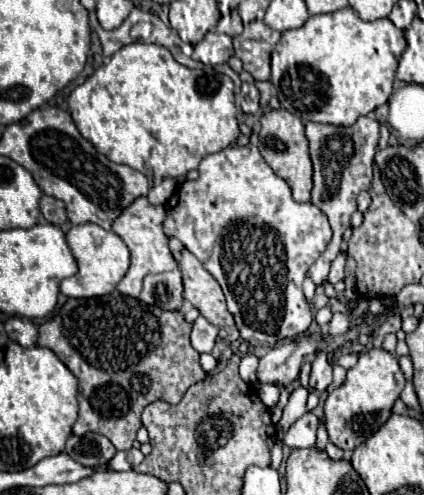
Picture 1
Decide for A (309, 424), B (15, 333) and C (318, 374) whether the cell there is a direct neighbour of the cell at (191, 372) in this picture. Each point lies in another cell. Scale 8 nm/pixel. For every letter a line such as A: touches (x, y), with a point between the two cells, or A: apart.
A: apart
B: touches (38, 334)
C: apart

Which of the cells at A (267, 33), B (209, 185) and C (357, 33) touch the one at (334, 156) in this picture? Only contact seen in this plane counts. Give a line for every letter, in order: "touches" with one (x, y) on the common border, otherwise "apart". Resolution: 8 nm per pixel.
A: apart
B: touches (331, 234)
C: touches (337, 125)

